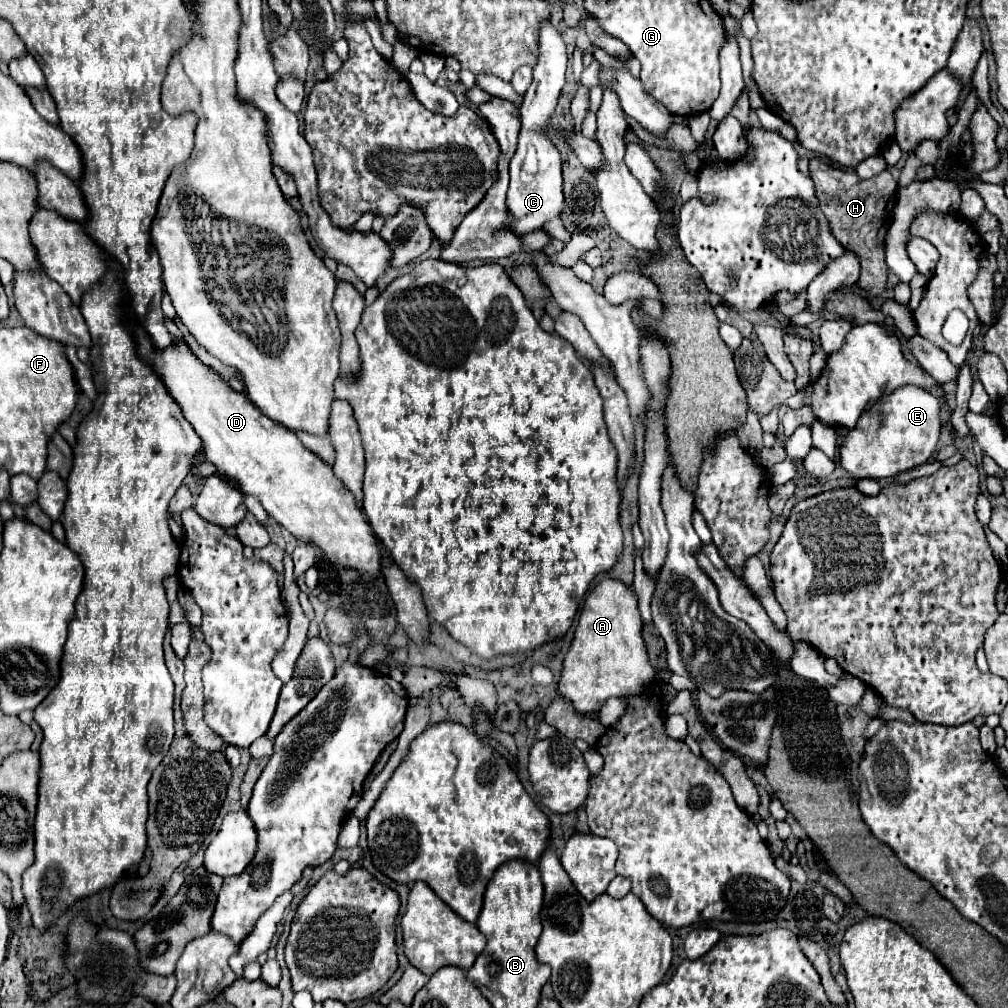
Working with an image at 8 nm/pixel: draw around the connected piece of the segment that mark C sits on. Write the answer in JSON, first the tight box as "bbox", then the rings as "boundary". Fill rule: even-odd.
{"bbox":[506,21,568,235],"boundary":[[[544,21],[540,27],[538,41],[538,65],[534,67],[534,81],[524,95],[524,103],[520,107],[522,113],[522,131],[518,137],[518,149],[510,161],[510,187],[506,195],[506,211],[512,215],[512,223],[508,225],[512,233],[526,235],[540,229],[546,221],[560,217],[564,207],[563,177],[561,156],[558,149],[546,135],[550,113],[554,111],[560,91],[564,87],[568,55],[566,43],[560,33],[552,27],[550,21]],[[544,177],[554,177],[554,183]]]}

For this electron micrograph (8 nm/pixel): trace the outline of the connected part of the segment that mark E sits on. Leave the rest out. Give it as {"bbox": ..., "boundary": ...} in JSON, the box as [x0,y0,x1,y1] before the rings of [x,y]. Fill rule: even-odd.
{"bbox":[840,385,942,479],"boundary":[[[904,385],[880,397],[860,415],[854,429],[844,437],[840,445],[840,465],[858,479],[886,479],[926,463],[940,437],[942,405],[942,399],[916,385]]]}

